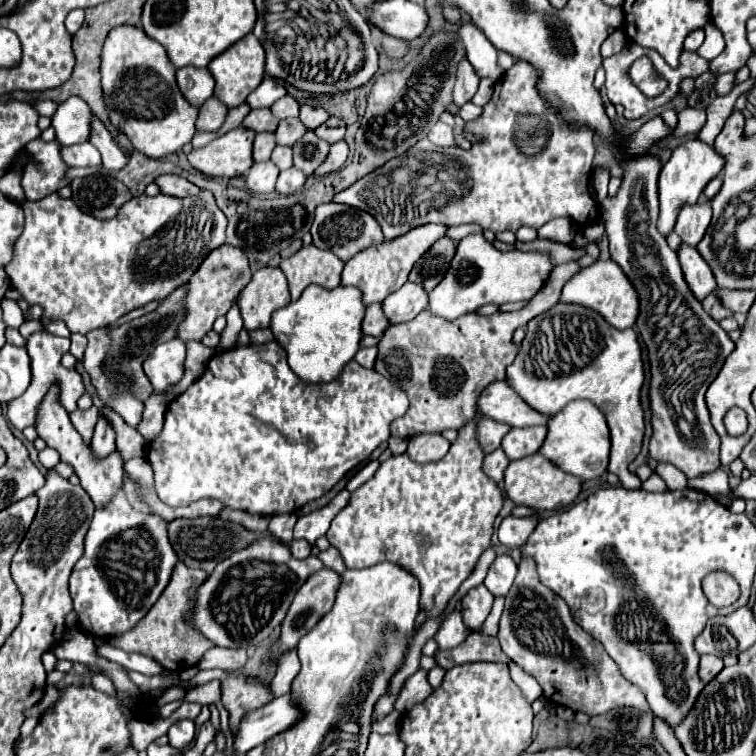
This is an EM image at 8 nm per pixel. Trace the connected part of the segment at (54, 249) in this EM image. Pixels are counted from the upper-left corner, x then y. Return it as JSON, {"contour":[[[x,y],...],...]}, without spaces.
{"contour":[[[201,191],[197,197],[133,197],[127,201],[117,217],[111,221],[95,219],[83,213],[71,199],[63,199],[57,193],[43,197],[41,201],[25,201],[25,229],[15,243],[13,261],[5,267],[5,273],[15,289],[23,293],[29,305],[43,305],[47,319],[61,319],[71,333],[89,333],[91,329],[111,325],[133,309],[139,309],[151,301],[163,301],[171,291],[185,285],[195,269],[203,263],[203,257],[225,243],[227,217],[217,207],[209,191]]]}

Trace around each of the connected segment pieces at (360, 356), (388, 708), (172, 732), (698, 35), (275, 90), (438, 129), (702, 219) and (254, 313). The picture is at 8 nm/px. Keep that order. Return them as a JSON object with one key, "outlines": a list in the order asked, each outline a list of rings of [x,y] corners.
{"outlines":[[[[369,347],[369,349],[359,349],[359,353],[355,355],[355,361],[367,369],[373,369],[375,357],[377,357],[377,347]]],[[[385,695],[385,697],[381,697],[381,699],[375,703],[375,709],[373,709],[373,721],[371,721],[371,723],[375,723],[377,717],[381,717],[381,715],[389,715],[389,713],[393,711],[395,699],[397,699],[397,695]]],[[[181,719],[169,727],[169,745],[175,749],[183,749],[195,737],[195,725],[189,719]]],[[[703,28],[691,32],[684,41],[684,49],[689,52],[695,52],[703,43],[705,33]]],[[[265,77],[263,83],[247,97],[247,103],[251,105],[251,109],[259,109],[259,107],[271,107],[277,99],[281,99],[287,93],[285,85],[279,83],[273,77]]],[[[435,123],[435,127],[429,133],[429,141],[439,147],[459,147],[453,137],[453,129],[445,123]]],[[[697,203],[683,207],[677,223],[675,223],[675,233],[681,237],[683,243],[697,247],[697,243],[703,239],[707,227],[711,223],[711,203]]],[[[261,267],[239,293],[239,307],[247,331],[271,325],[273,311],[291,301],[287,279],[279,267]]]]}

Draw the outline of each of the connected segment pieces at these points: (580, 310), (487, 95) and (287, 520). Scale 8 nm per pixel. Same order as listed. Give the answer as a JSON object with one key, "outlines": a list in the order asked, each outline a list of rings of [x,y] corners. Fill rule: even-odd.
{"outlines":[[[[559,303],[527,323],[527,335],[521,343],[521,351],[517,353],[517,359],[507,367],[505,381],[533,409],[545,415],[559,413],[569,401],[575,399],[591,399],[593,403],[597,403],[597,407],[605,413],[611,429],[611,473],[625,473],[627,465],[639,455],[645,433],[645,409],[641,405],[645,367],[635,329],[619,331],[593,309]],[[545,321],[551,321],[551,329],[555,329],[555,341],[563,341],[567,357],[549,353],[549,335],[545,329]]],[[[481,79],[481,85],[479,85],[479,91],[475,93],[473,97],[473,103],[475,105],[487,105],[487,101],[491,99],[491,93],[493,93],[493,81],[491,79]]],[[[287,513],[287,515],[273,515],[271,523],[269,523],[269,531],[279,539],[279,541],[291,541],[293,539],[293,527],[297,523],[297,515],[295,513]]]]}

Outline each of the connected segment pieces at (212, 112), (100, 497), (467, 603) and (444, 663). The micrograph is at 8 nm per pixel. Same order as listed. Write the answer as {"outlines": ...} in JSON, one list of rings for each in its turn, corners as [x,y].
{"outlines":[[[[211,97],[207,99],[203,105],[201,105],[201,111],[199,111],[199,119],[197,119],[197,129],[199,131],[219,131],[225,117],[227,117],[227,105],[223,105],[223,101],[219,101],[217,97]]],[[[51,387],[49,393],[45,395],[45,399],[43,399],[41,407],[39,407],[39,417],[37,417],[35,429],[37,429],[39,437],[45,439],[45,443],[59,453],[61,461],[63,461],[63,463],[69,463],[69,465],[73,467],[75,475],[77,475],[79,481],[81,481],[81,487],[91,495],[93,503],[95,503],[97,507],[103,507],[103,505],[117,493],[117,489],[123,485],[123,475],[125,475],[123,459],[121,459],[119,451],[117,451],[117,453],[111,453],[111,455],[105,457],[105,459],[97,459],[97,457],[93,455],[91,447],[83,441],[83,437],[81,437],[81,435],[75,431],[75,427],[71,425],[67,411],[57,403],[57,395],[59,395],[59,389],[55,389],[55,387]]],[[[477,585],[473,589],[469,589],[469,593],[463,597],[461,601],[463,605],[463,621],[469,629],[477,631],[479,625],[483,625],[483,621],[487,619],[489,611],[491,611],[491,605],[493,605],[493,595],[487,593],[487,587],[485,585]]],[[[471,633],[461,645],[445,651],[437,651],[433,655],[435,663],[443,669],[451,669],[463,663],[475,661],[495,661],[495,663],[509,663],[509,657],[501,651],[497,637],[485,637],[479,633]]]]}

